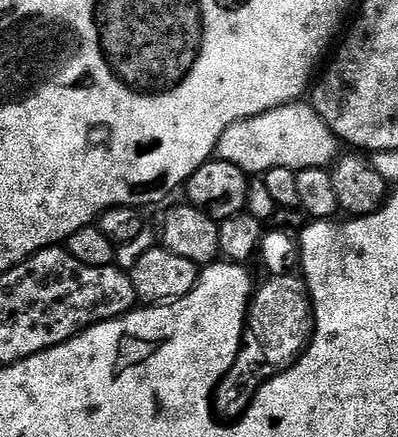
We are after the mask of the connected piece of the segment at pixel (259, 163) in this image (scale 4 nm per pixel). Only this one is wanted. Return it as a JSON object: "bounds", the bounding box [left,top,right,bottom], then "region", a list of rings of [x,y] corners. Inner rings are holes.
{"bounds":[215,100,338,172],"region":[[[297,100],[287,106],[262,112],[253,118],[241,118],[218,140],[215,157],[226,160],[246,172],[263,172],[270,168],[302,171],[315,166],[331,167],[337,161],[338,139],[311,105]]]}

